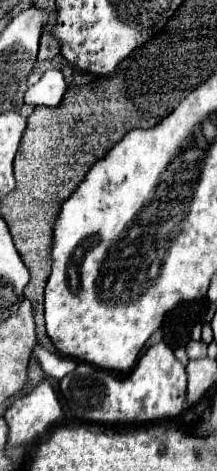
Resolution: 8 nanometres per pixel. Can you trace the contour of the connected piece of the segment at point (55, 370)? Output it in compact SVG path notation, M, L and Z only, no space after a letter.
M35 346L35 356L37 356L37 362L41 364L41 368L45 370L47 376L53 376L57 380L61 380L63 376L67 376L69 372L73 372L77 368L77 362L73 358L67 358L67 356L57 356L41 346Z

